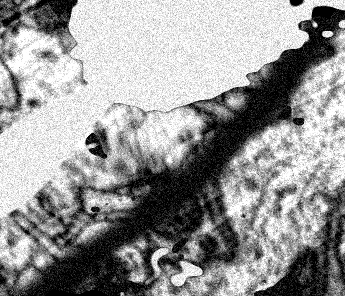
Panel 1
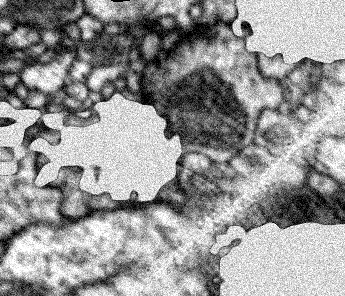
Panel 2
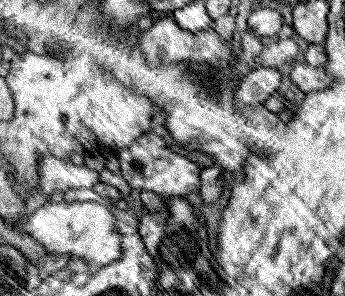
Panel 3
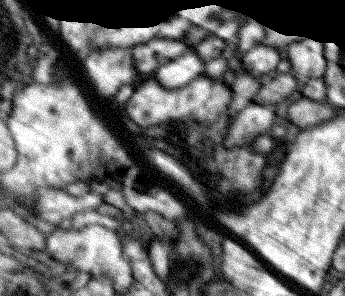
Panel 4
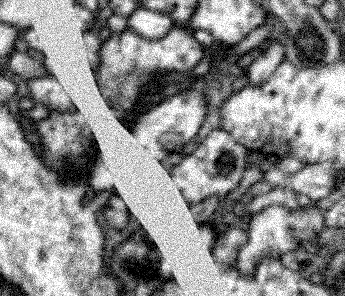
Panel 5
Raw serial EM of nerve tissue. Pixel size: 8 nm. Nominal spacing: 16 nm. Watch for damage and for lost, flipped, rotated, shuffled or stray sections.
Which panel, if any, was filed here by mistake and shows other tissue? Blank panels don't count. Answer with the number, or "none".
2

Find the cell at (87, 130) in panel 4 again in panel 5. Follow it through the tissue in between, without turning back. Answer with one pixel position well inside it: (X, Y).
(305, 115)

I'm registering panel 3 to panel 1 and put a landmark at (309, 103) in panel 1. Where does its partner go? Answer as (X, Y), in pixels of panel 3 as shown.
(306, 127)

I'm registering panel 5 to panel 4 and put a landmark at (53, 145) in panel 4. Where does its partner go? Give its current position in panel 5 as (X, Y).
(313, 124)

